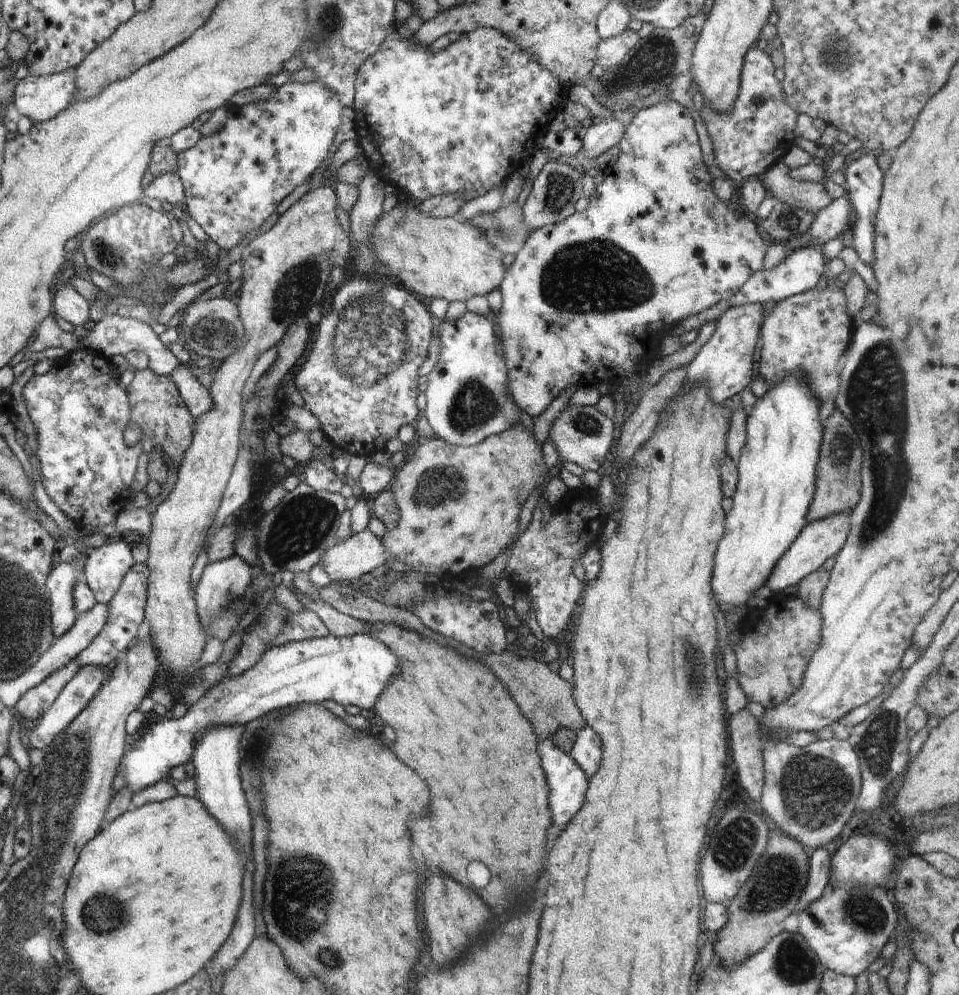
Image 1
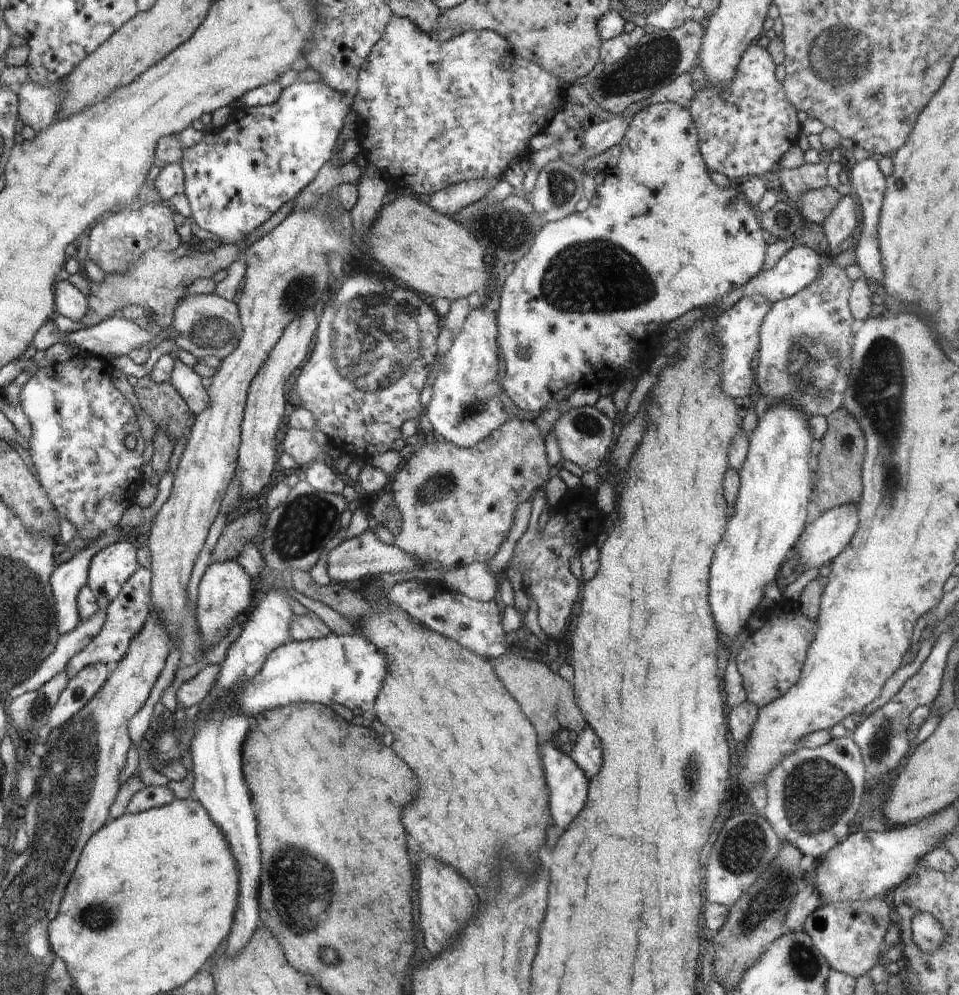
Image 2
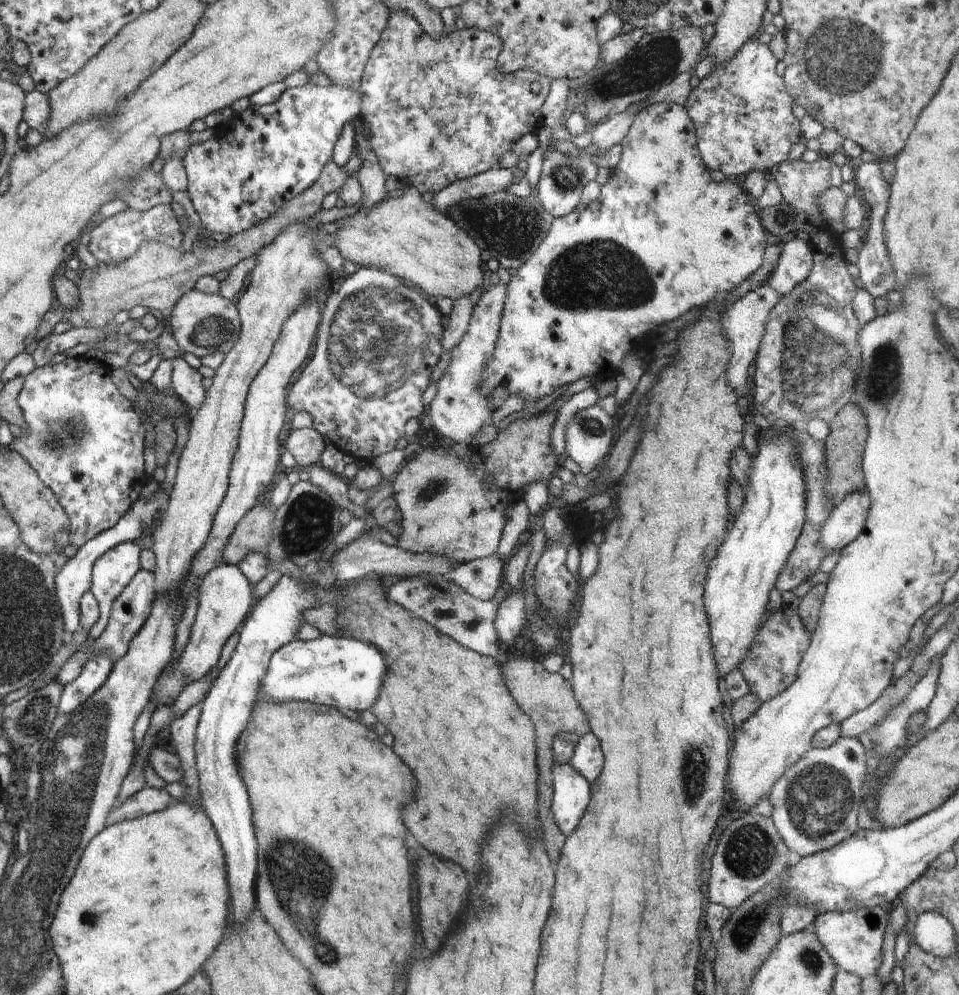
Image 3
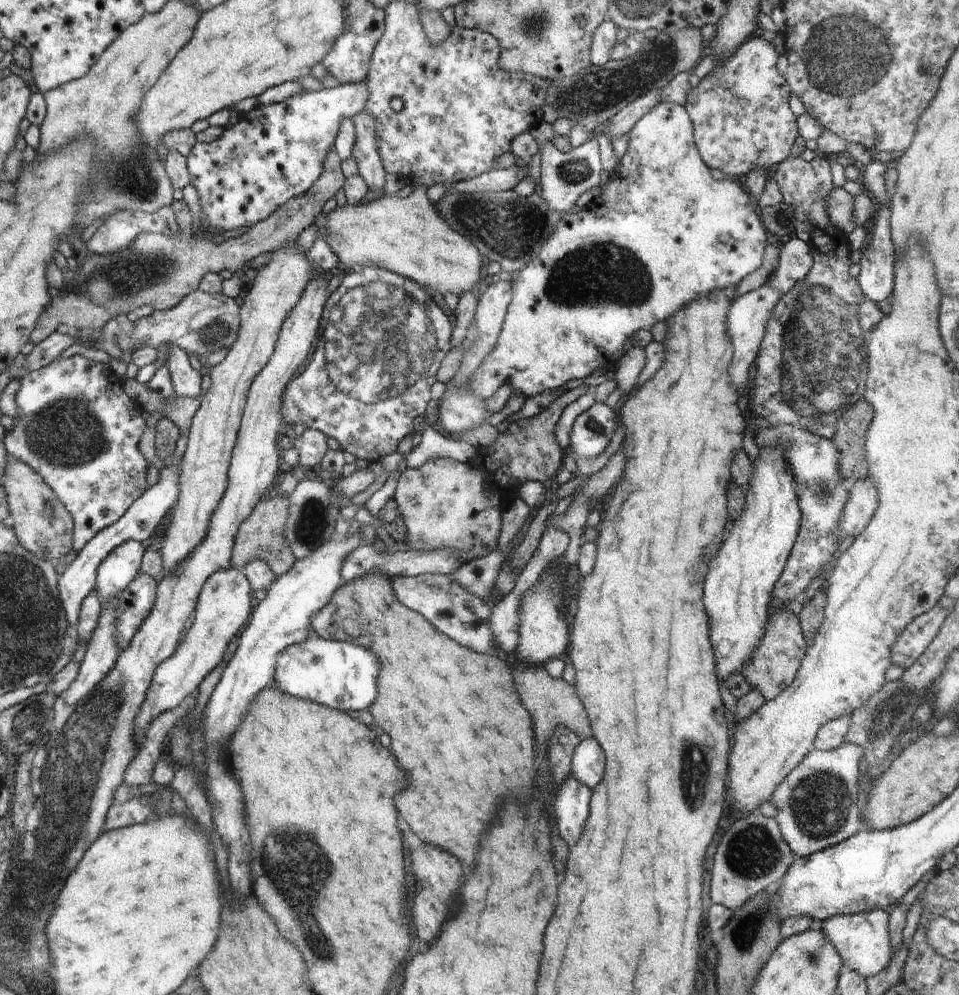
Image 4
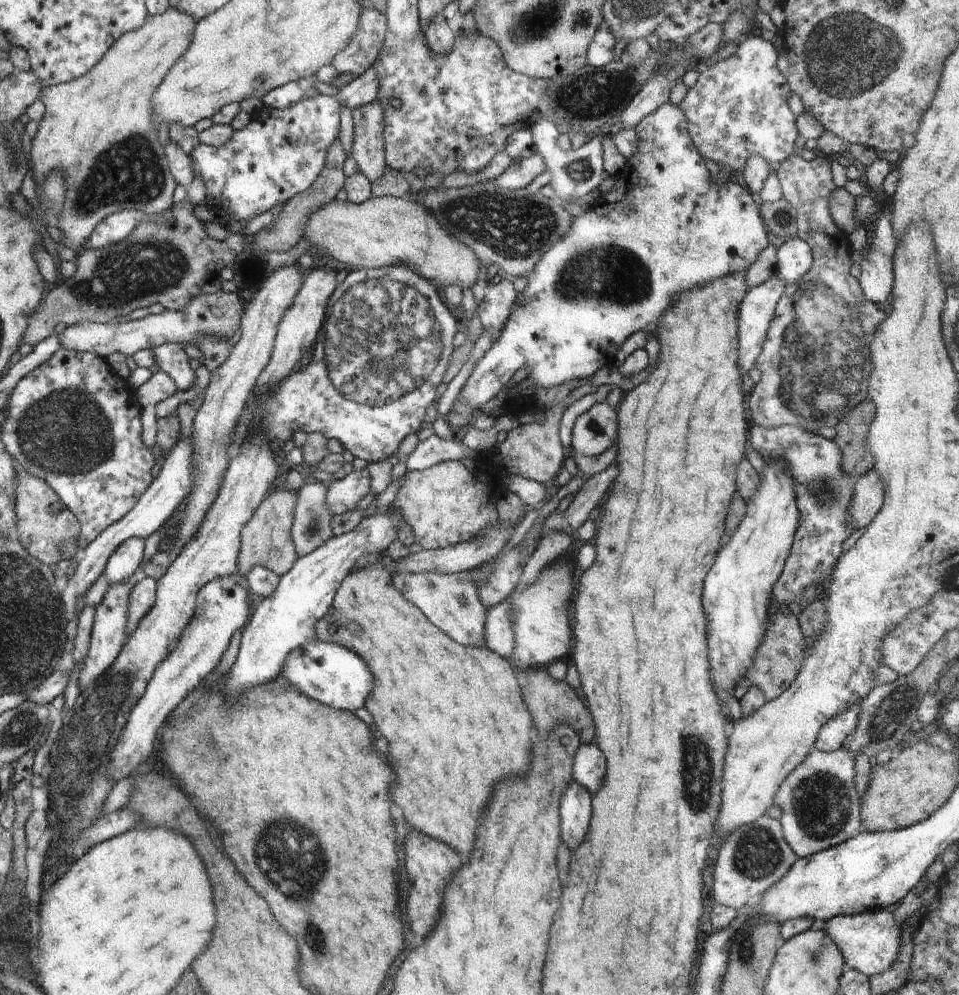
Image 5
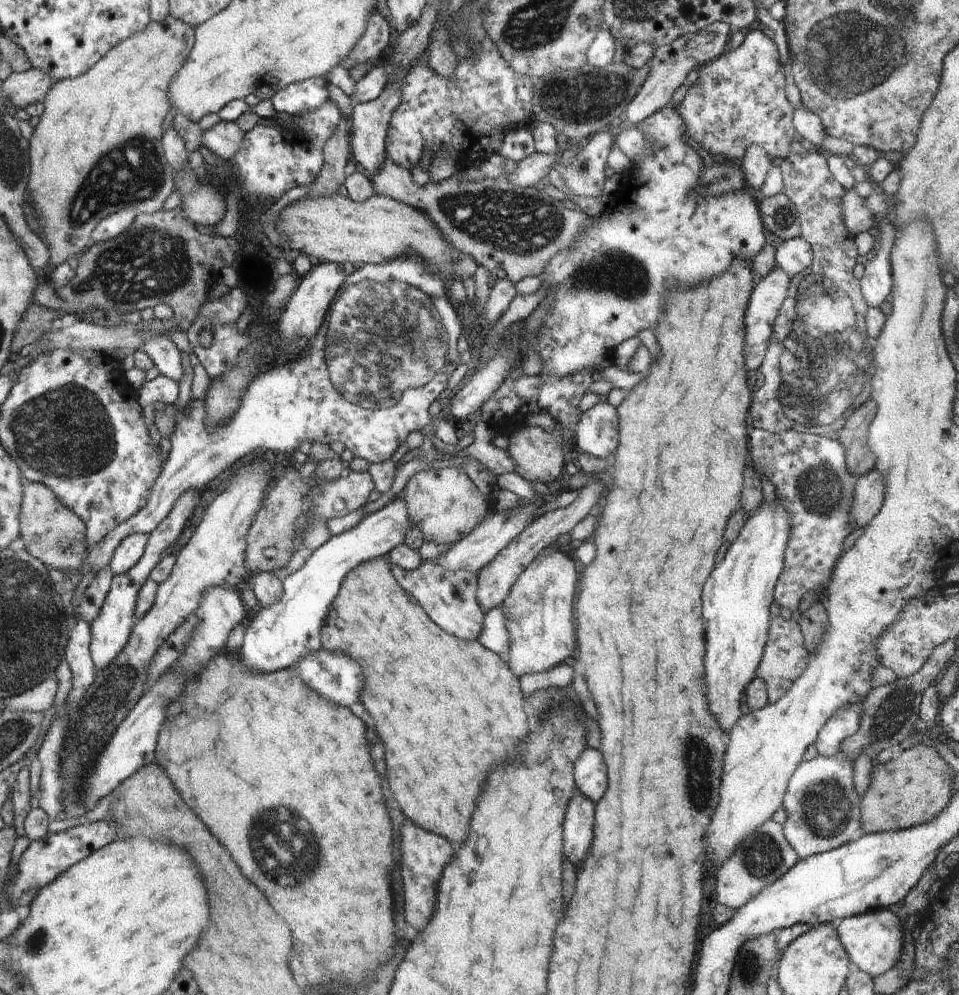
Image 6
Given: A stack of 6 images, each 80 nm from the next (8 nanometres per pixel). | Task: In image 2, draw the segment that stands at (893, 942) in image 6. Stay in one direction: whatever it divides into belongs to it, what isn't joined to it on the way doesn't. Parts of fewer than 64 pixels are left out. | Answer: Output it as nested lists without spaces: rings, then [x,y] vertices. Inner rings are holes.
[[[876,896],[870,900],[822,904],[808,916],[803,928],[831,969],[857,978],[878,963],[883,951],[884,936],[894,915],[891,901]]]

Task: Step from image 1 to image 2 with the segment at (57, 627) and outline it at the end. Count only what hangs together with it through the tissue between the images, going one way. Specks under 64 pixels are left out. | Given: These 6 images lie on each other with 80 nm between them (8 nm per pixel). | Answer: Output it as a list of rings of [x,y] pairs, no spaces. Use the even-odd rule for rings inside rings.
[[[120,528],[120,534],[104,534],[92,541],[92,544],[77,552],[70,560],[58,565],[51,586],[57,596],[58,624],[62,634],[73,631],[81,624],[78,596],[82,588],[89,584],[89,568],[94,555],[112,543],[117,543],[121,535],[130,534],[132,528]]]

